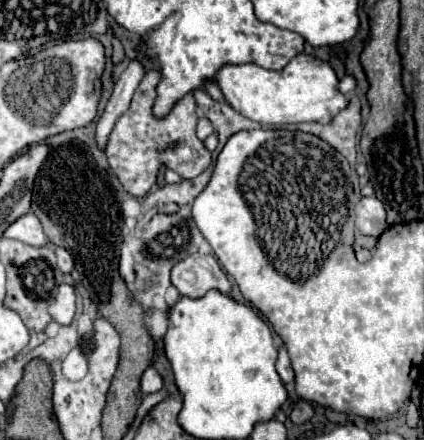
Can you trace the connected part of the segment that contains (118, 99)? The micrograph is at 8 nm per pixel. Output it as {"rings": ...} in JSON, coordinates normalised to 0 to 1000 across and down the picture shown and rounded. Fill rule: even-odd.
{"rings":[[[323,130],[323,134],[314,134],[314,139],[304,143],[304,152],[300,152],[300,157],[285,166],[285,175],[276,180],[271,202],[267,202],[267,211],[262,211],[262,220],[257,220],[257,234],[252,234],[243,261],[238,261],[233,275],[229,275],[224,316],[229,316],[229,334],[233,334],[238,343],[248,343],[257,302],[267,298],[276,270],[304,248],[309,225],[314,225],[314,211],[318,211],[328,184],[337,180],[337,170],[342,170],[337,143],[333,143],[333,134]]]}

